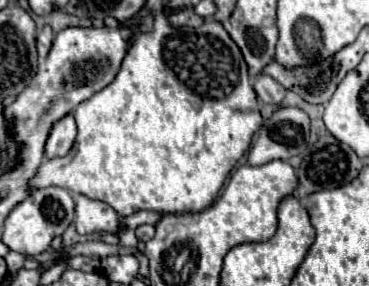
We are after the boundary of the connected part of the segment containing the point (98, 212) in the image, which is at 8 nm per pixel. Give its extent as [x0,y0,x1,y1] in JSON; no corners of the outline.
[75,196,125,234]

